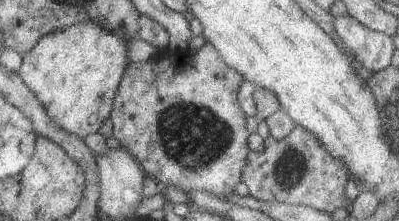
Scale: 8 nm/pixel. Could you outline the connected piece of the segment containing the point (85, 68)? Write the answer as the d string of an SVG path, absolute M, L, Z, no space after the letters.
M96 22L74 24L44 37L25 55L19 74L36 92L58 126L85 139L94 133L98 135L104 123L112 117L120 86L129 68L130 42Z

